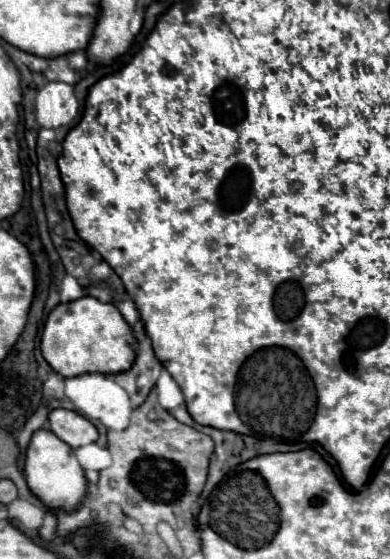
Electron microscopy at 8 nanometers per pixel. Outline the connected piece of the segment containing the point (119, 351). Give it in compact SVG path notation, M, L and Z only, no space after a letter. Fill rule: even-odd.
M82 297L74 303L60 303L46 319L42 333L42 355L48 365L62 377L78 377L84 373L114 375L124 373L134 363L134 337L112 303L100 303L94 297Z

